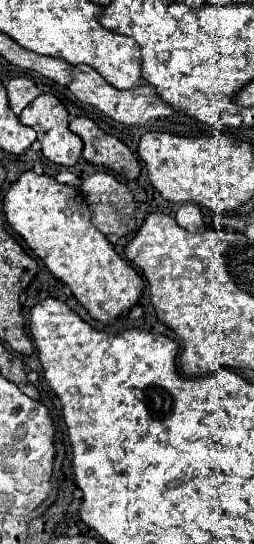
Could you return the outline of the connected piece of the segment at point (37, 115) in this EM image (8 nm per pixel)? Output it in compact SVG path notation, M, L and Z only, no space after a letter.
M53 94L35 98L35 102L23 110L19 120L37 130L37 140L41 142L45 158L67 168L77 164L83 142L69 130L69 114Z

